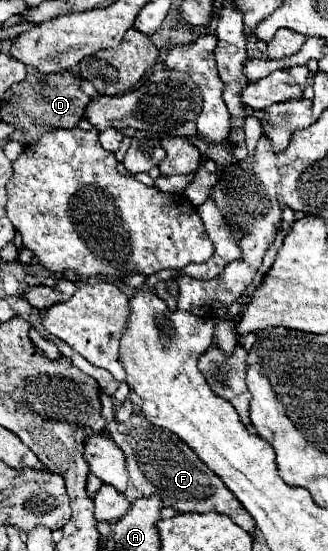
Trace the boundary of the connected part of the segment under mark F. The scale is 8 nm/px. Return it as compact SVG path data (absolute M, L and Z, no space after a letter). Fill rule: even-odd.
M105 395L103 403L103 417L105 429L109 437L123 449L127 471L135 489L141 491L145 497L159 497L165 507L173 507L177 513L207 513L215 511L221 515L231 517L239 527L243 527L249 535L253 535L253 517L243 509L243 505L225 489L225 483L207 469L207 465L193 453L189 445L185 445L177 435L169 429L157 427L149 423L141 413L133 413L127 421L119 423L113 415L113 399ZM137 471L145 471L137 477Z

